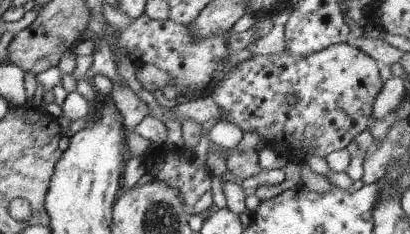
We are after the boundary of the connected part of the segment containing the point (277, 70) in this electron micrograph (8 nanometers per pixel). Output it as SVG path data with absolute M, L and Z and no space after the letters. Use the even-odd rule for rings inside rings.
M348 43L330 45L309 56L297 56L286 47L283 53L259 54L239 62L219 81L212 98L222 113L221 119L237 124L244 133L255 131L261 140L266 141L277 137L275 145L285 145L287 141L295 151L293 157L297 157L299 149L299 153L325 158L330 153L347 149L355 135L369 129L373 102L384 84L381 68L370 55ZM290 96L296 98L292 104L288 104Z

